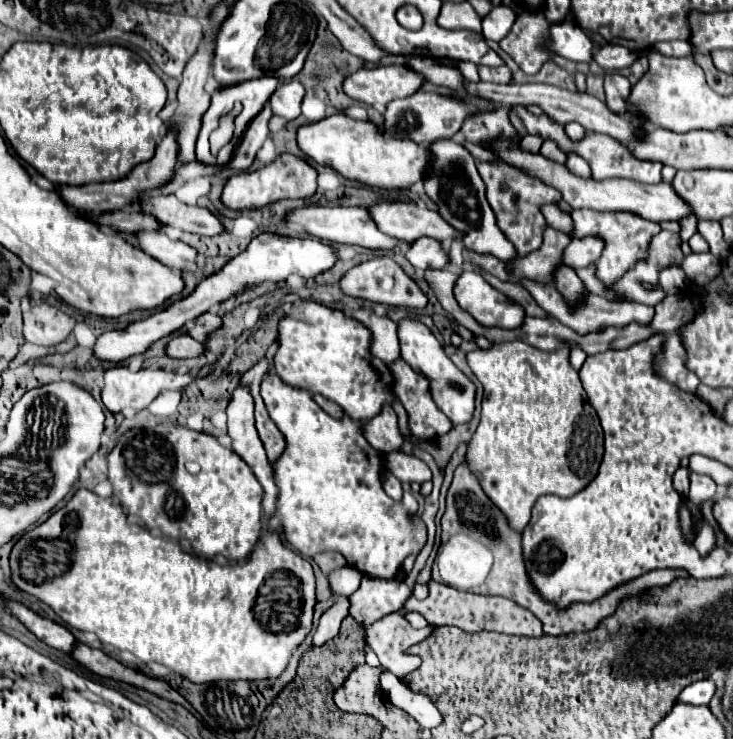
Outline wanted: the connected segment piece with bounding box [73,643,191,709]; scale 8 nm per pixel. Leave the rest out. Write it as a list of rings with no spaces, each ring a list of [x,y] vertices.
[[[77,643],[75,651],[73,651],[73,657],[83,665],[87,667],[89,671],[101,675],[101,677],[111,677],[111,679],[117,679],[117,681],[123,681],[123,683],[129,683],[129,685],[135,685],[139,689],[145,689],[149,693],[155,693],[163,699],[169,699],[169,701],[175,701],[187,709],[191,709],[191,705],[175,691],[171,689],[163,679],[157,679],[157,677],[149,677],[141,671],[135,671],[131,667],[125,667],[123,663],[107,657],[103,651],[99,649],[91,649],[83,643]]]

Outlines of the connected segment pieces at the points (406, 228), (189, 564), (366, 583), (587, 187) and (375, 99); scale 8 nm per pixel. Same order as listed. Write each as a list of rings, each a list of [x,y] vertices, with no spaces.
[[[379,203],[369,209],[379,229],[391,237],[403,241],[417,241],[419,237],[431,237],[439,243],[463,239],[465,233],[449,225],[437,211],[419,207],[417,203]]]
[[[79,489],[63,509],[23,533],[11,549],[9,567],[11,581],[21,591],[47,603],[67,625],[79,631],[91,631],[101,643],[131,651],[145,663],[161,663],[193,683],[279,675],[287,667],[293,649],[309,633],[313,621],[313,565],[309,559],[283,547],[277,533],[265,537],[263,547],[253,551],[243,565],[221,567],[185,553],[177,541],[155,537],[137,525],[127,525],[125,513],[111,497],[97,497],[87,489]]]
[[[363,575],[359,589],[349,595],[349,615],[359,625],[371,625],[373,621],[399,611],[409,599],[409,589],[399,579],[377,579]]]
[[[519,139],[515,141],[495,141],[493,149],[501,155],[507,157],[507,161],[511,161],[511,165],[519,165],[519,169],[527,169],[527,173],[535,173],[539,177],[543,177],[543,181],[547,181],[549,185],[559,187],[559,191],[563,193],[563,201],[571,207],[571,209],[597,209],[597,211],[631,211],[637,213],[645,219],[651,221],[679,221],[687,215],[693,215],[691,205],[679,197],[675,193],[675,189],[669,183],[657,183],[657,185],[643,185],[637,181],[629,181],[629,179],[607,179],[607,181],[595,181],[595,179],[581,179],[575,177],[573,173],[567,171],[565,165],[559,163],[551,163],[545,157],[541,157],[539,153],[531,155],[519,149]]]
[[[391,65],[377,69],[361,69],[353,73],[345,79],[343,89],[351,99],[383,109],[393,99],[405,99],[415,95],[425,85],[425,81],[427,79],[423,73],[413,71],[407,65]]]

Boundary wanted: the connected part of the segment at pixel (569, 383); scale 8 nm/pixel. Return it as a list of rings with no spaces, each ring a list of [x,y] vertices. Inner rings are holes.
[[[523,341],[493,343],[491,349],[479,349],[467,353],[467,363],[473,375],[483,385],[483,399],[481,423],[467,445],[465,463],[469,463],[471,471],[477,473],[477,479],[485,495],[501,509],[501,513],[507,517],[509,527],[515,529],[517,533],[521,533],[523,527],[529,523],[531,509],[541,495],[557,495],[563,499],[573,497],[593,481],[603,459],[601,425],[575,423],[579,421],[581,415],[585,415],[587,401],[579,375],[577,371],[571,369],[567,357],[569,349],[547,353]]]

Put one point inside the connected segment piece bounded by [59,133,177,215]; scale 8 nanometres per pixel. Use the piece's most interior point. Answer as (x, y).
(96, 198)

